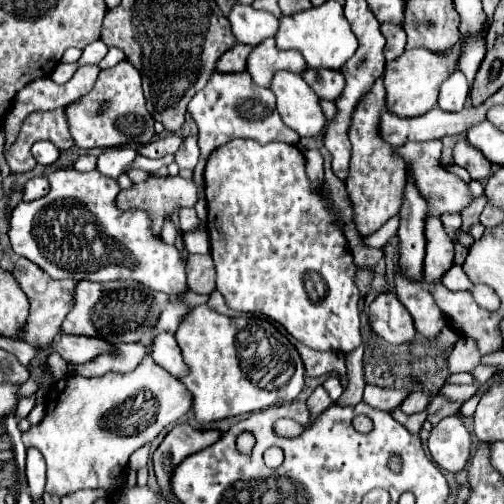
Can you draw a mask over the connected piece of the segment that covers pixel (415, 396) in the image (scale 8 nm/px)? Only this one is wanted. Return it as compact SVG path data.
M418 390L418 392L412 392L400 406L400 410L404 414L414 414L414 412L420 412L428 406L428 400L430 400L430 394L424 392L424 390Z

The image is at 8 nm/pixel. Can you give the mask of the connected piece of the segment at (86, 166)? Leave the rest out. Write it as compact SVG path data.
M80 156L74 164L72 164L74 170L78 172L90 172L96 168L96 156Z

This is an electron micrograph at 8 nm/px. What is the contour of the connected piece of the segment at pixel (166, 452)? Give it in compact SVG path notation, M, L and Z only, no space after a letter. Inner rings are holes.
M188 422L176 424L164 436L162 444L156 448L156 452L152 456L160 494L166 494L166 498L170 498L170 502L178 502L178 498L174 498L174 494L170 492L170 474L178 468L178 464L184 458L212 446L218 438L220 438L218 430L196 430L192 426L188 430Z

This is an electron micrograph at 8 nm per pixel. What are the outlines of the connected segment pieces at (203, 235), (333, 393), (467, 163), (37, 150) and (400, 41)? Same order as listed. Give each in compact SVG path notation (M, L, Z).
M206 230L184 232L184 244L190 254L208 254L210 252L210 238Z
M328 378L324 384L322 384L324 388L326 388L326 392L328 392L328 396L332 398L332 402L336 402L338 398L340 398L340 394L342 394L342 384L340 384L340 378Z
M460 138L453 150L453 159L458 166L465 168L472 179L488 178L492 171L492 164L466 142L466 138Z
M40 140L32 146L32 156L36 158L38 164L42 166L50 166L56 162L56 158L60 156L58 148L52 144L52 142L46 142L46 140Z
M380 24L380 32L386 38L386 48L384 48L384 56L386 60L394 60L404 52L406 46L406 32L402 30L402 26L396 24Z

